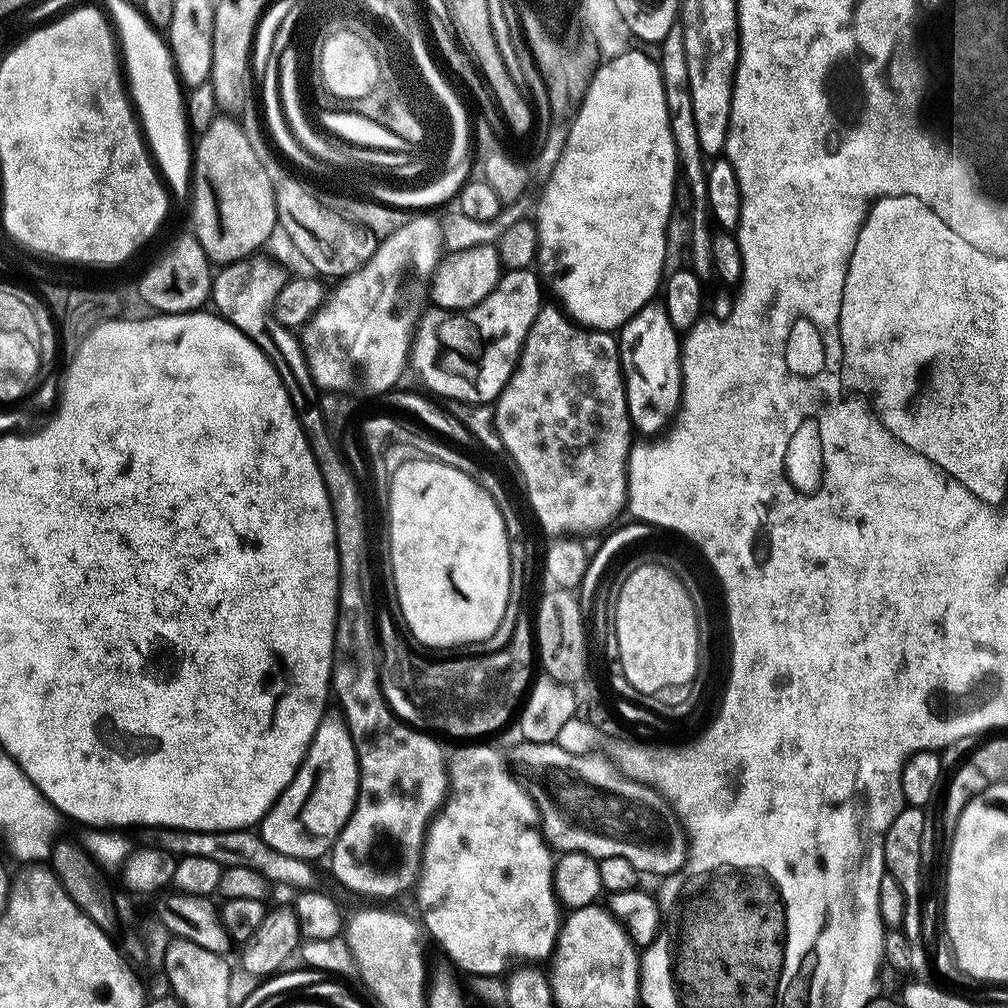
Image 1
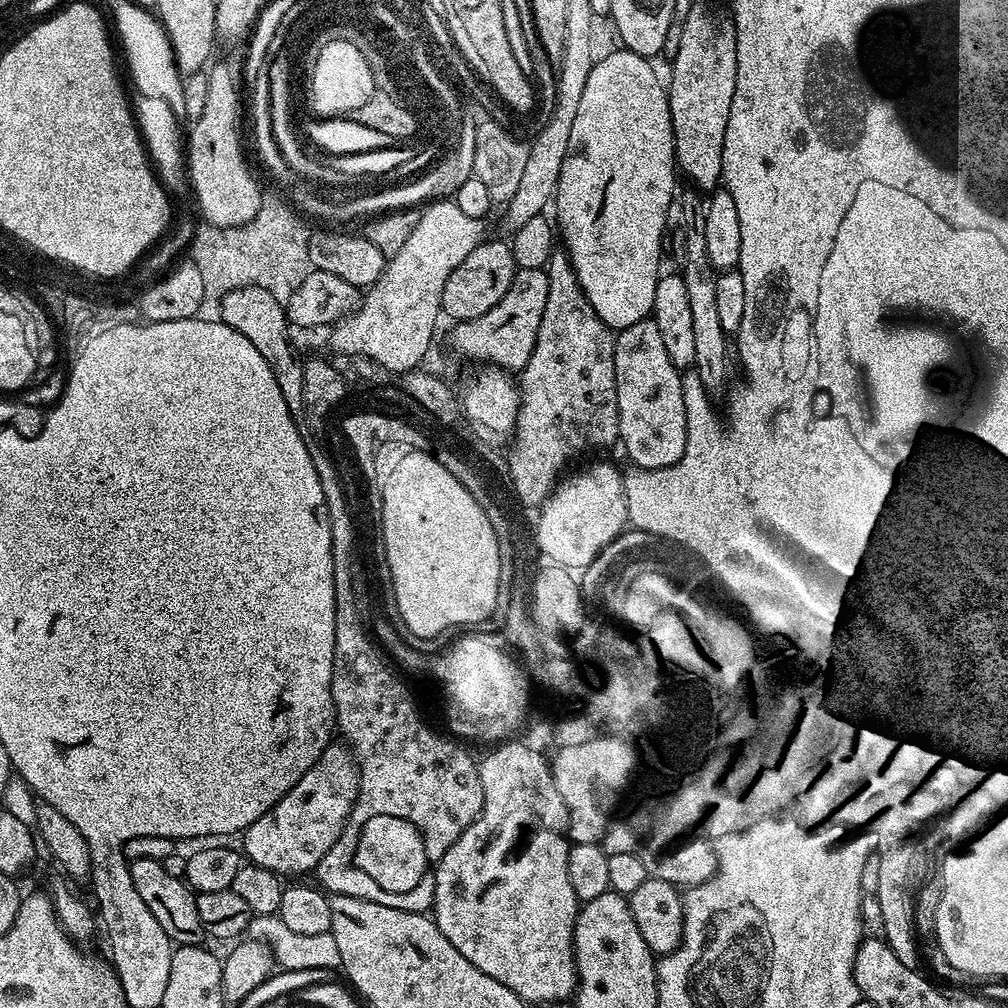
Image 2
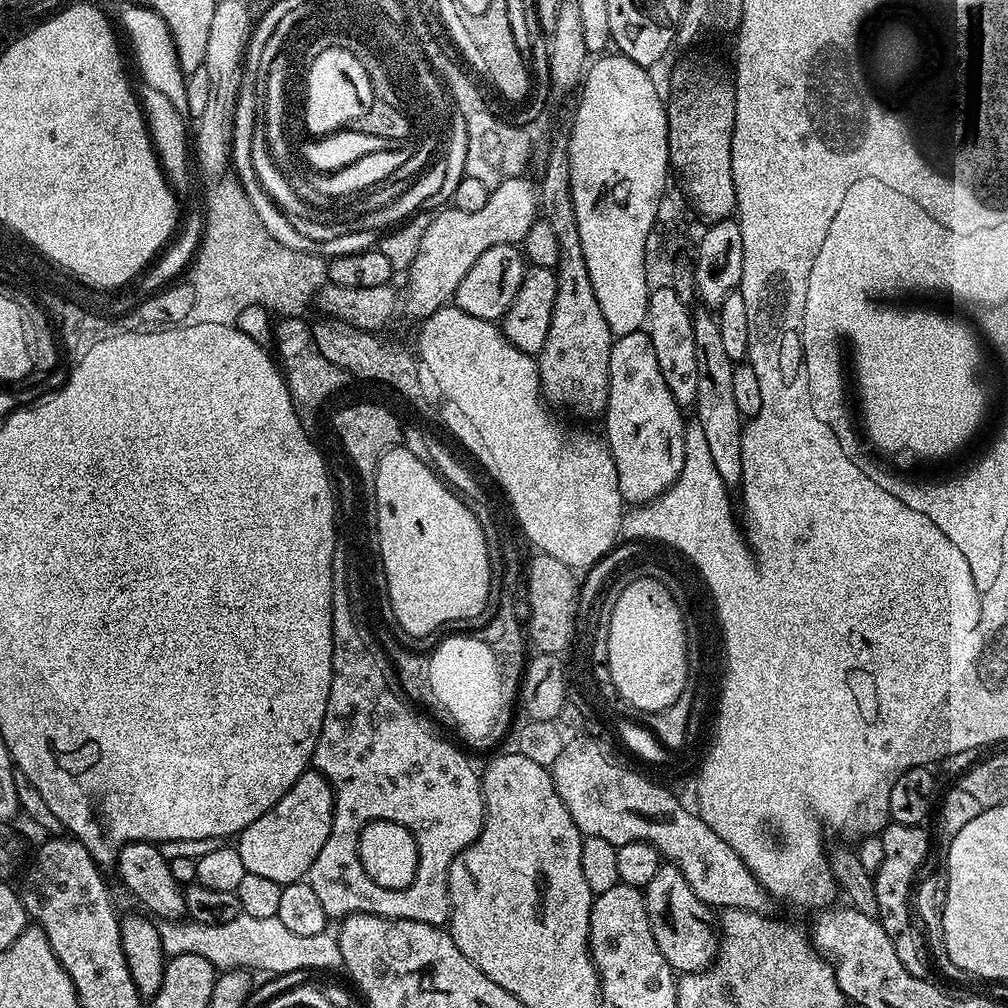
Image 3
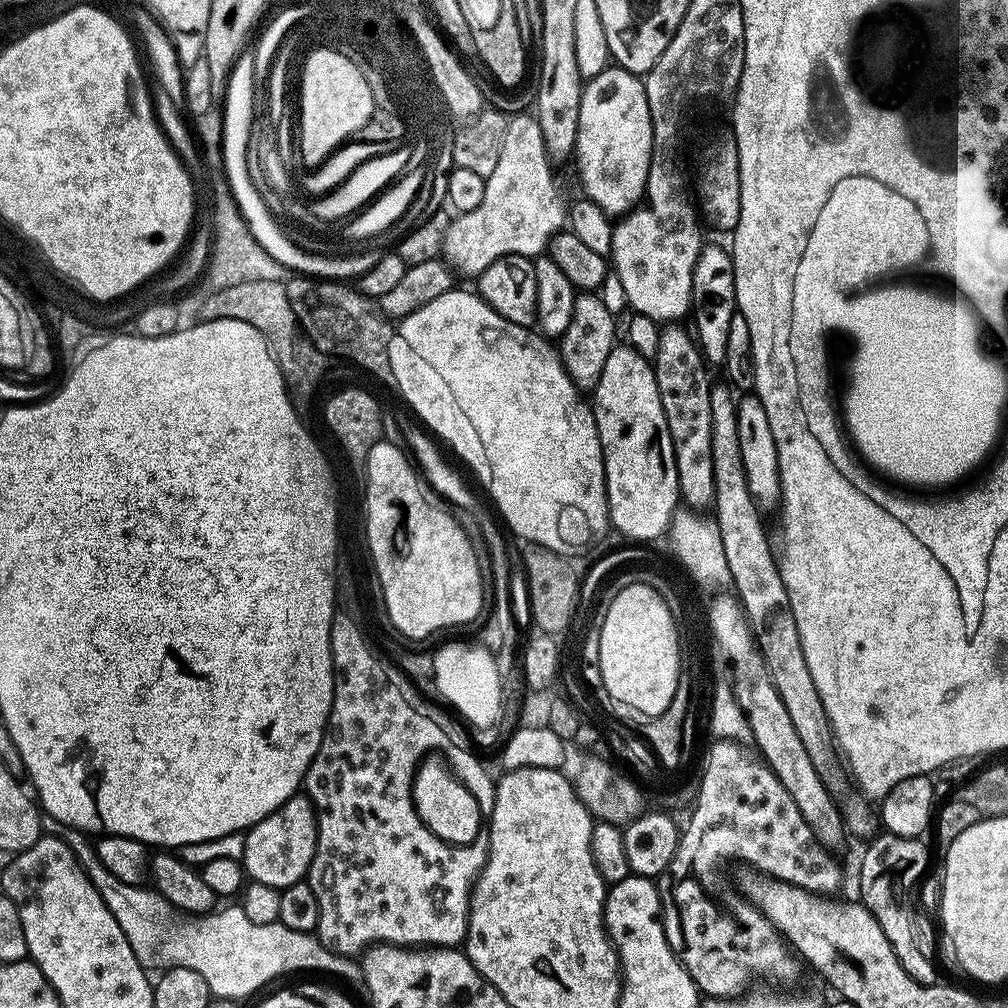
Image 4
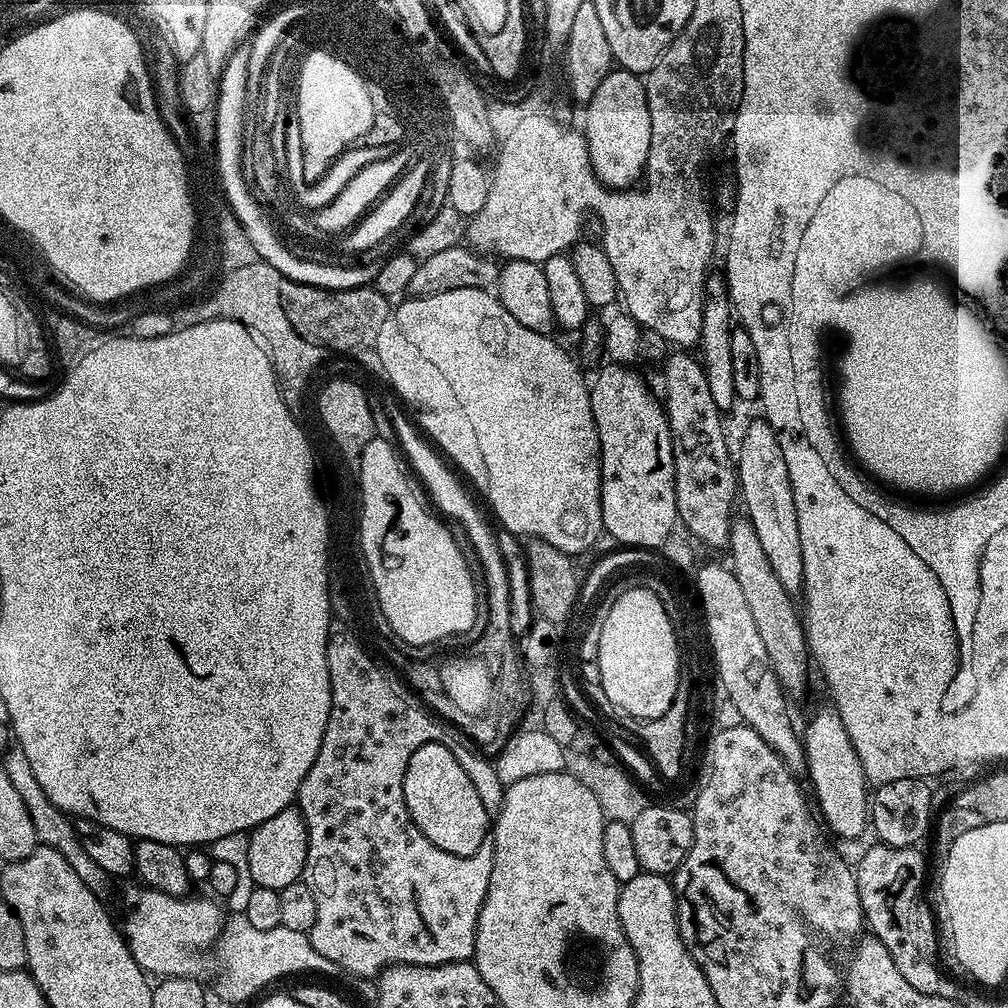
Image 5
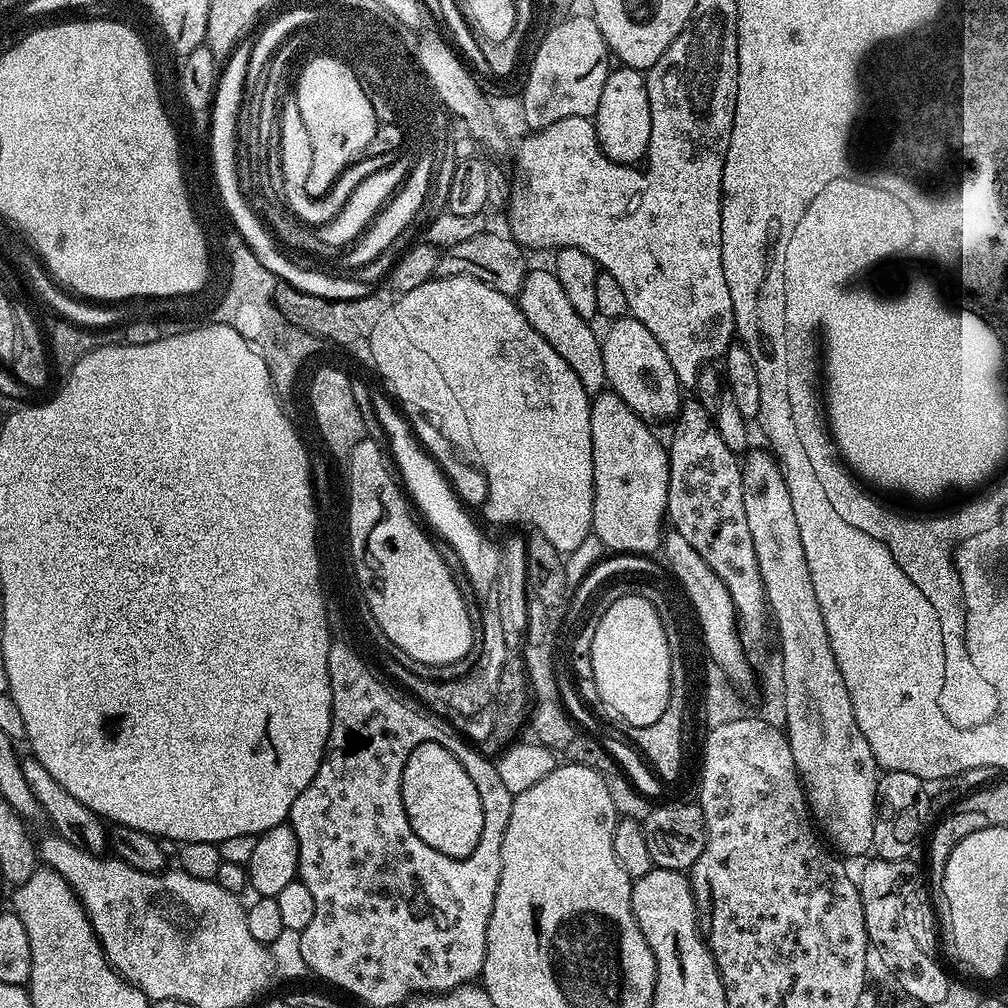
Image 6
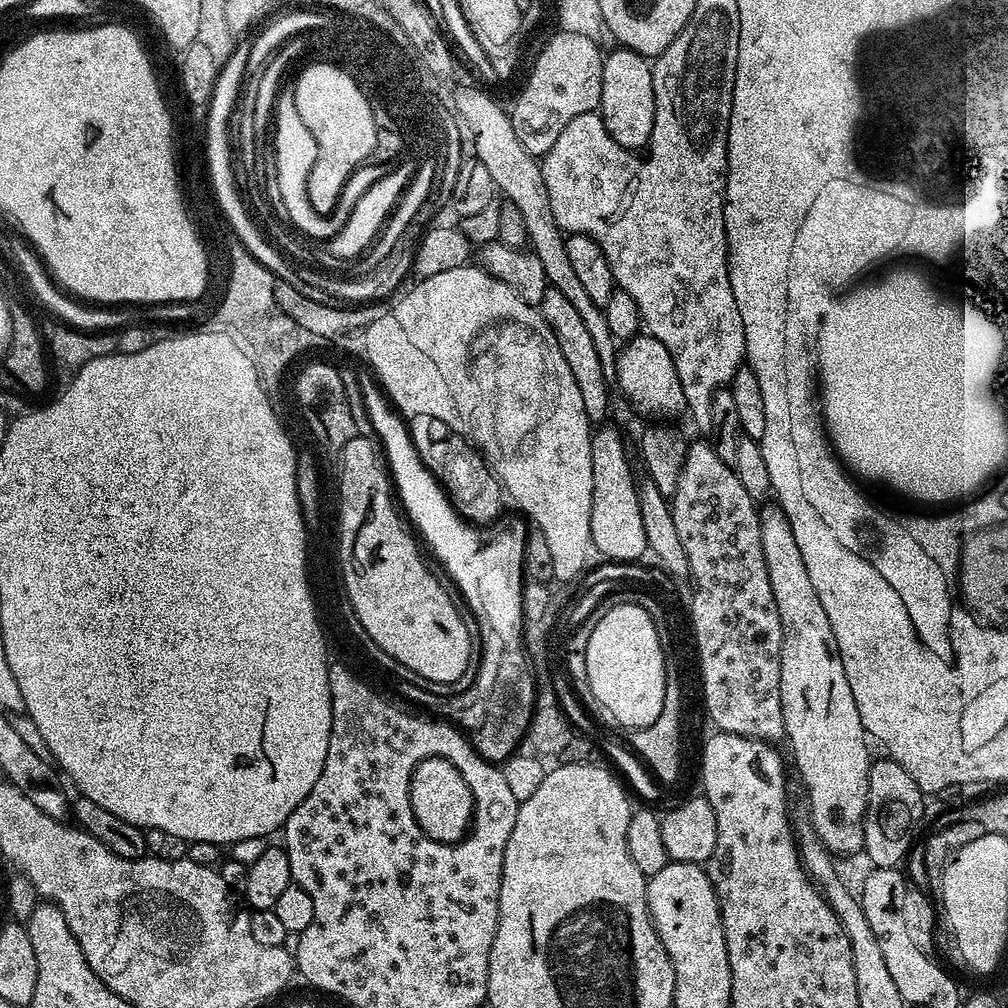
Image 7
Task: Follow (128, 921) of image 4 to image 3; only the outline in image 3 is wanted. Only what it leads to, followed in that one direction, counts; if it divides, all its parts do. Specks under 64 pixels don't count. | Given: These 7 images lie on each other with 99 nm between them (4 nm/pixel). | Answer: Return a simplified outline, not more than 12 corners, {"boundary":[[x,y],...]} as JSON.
{"boundary":[[276,918],[160,920],[165,957],[217,970],[341,967],[327,931],[302,938]]}

